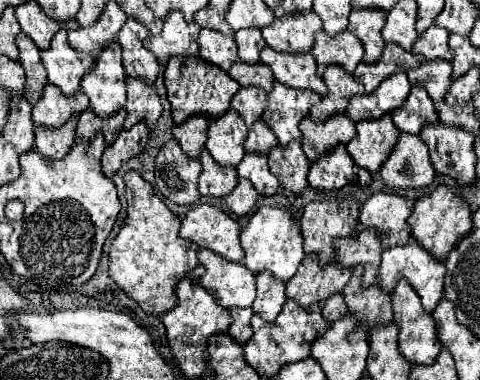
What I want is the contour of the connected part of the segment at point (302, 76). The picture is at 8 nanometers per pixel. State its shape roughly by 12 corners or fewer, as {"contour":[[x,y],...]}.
{"contour":[[265,48],[261,62],[289,88],[327,92],[311,54]]}

